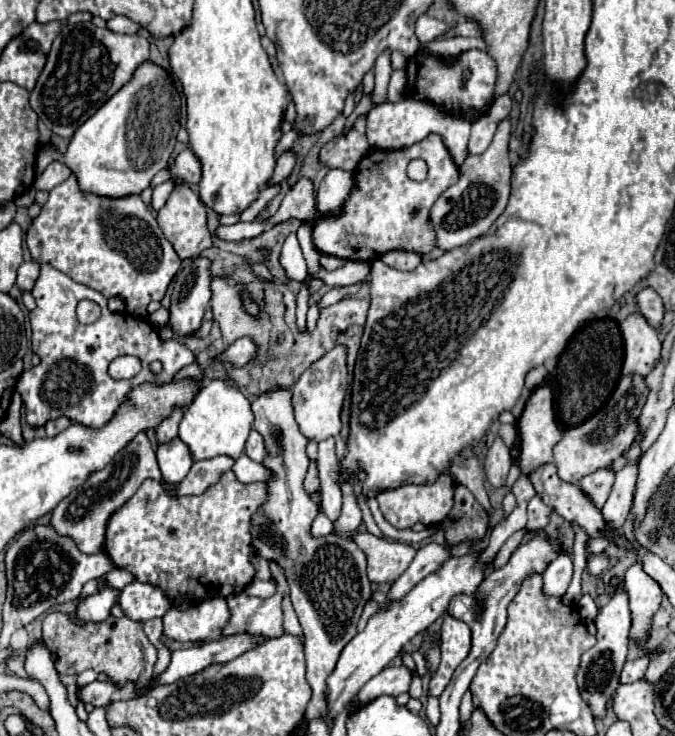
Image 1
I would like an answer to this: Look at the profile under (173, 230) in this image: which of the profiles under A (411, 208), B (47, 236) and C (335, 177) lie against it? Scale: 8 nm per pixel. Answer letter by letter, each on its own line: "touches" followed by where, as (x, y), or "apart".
A: apart
B: touches (167, 238)
C: apart

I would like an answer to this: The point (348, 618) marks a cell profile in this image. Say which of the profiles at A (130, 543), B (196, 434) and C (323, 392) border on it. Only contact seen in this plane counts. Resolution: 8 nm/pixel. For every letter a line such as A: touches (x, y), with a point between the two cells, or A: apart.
A: touches (251, 518)
B: touches (252, 415)
C: touches (295, 418)

